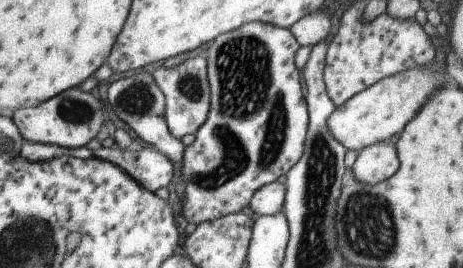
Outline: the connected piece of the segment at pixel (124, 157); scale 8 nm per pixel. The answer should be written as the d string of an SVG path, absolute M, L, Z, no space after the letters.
M154 146L129 150L120 150L119 147L100 147L97 150L91 150L91 154L93 157L116 164L145 190L151 192L157 192L159 188L167 188L175 176L172 160Z

